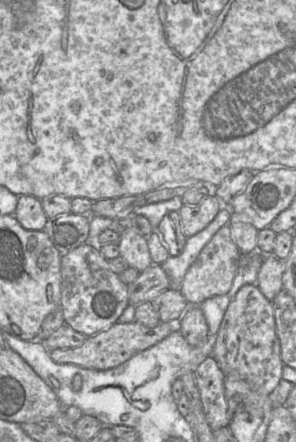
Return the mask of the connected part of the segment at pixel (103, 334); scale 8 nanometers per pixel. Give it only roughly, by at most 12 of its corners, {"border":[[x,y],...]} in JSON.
{"border":[[116,322],[75,348],[60,364],[107,370],[166,338],[175,323]]}

